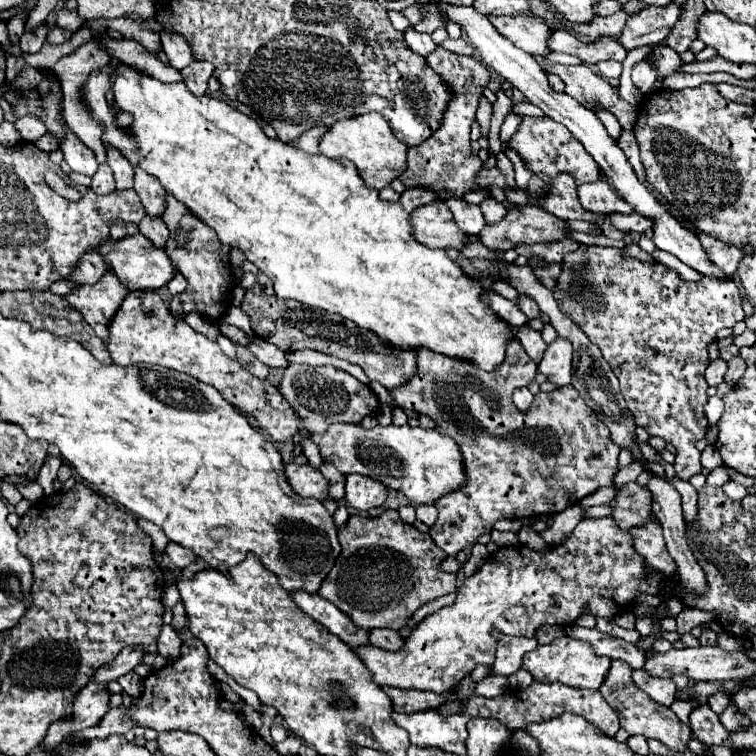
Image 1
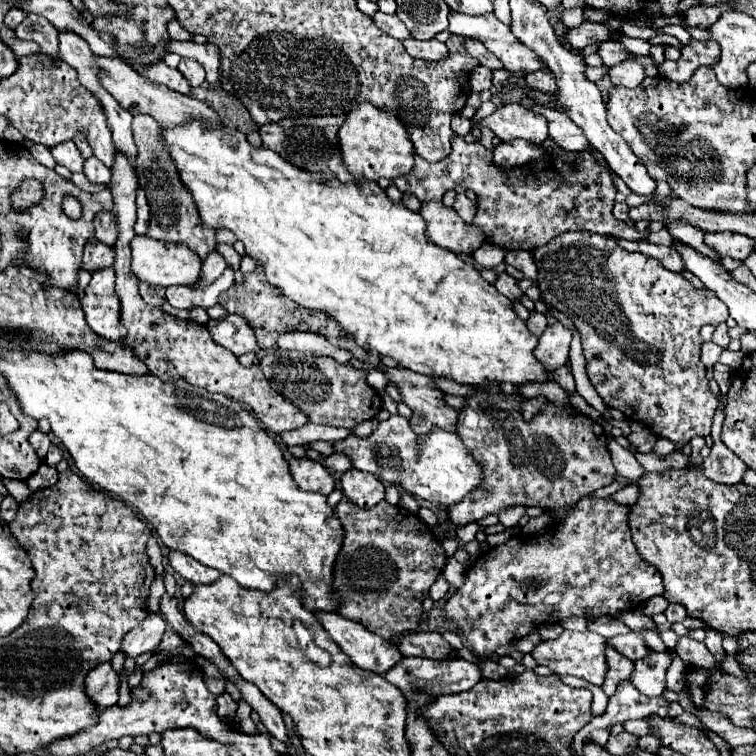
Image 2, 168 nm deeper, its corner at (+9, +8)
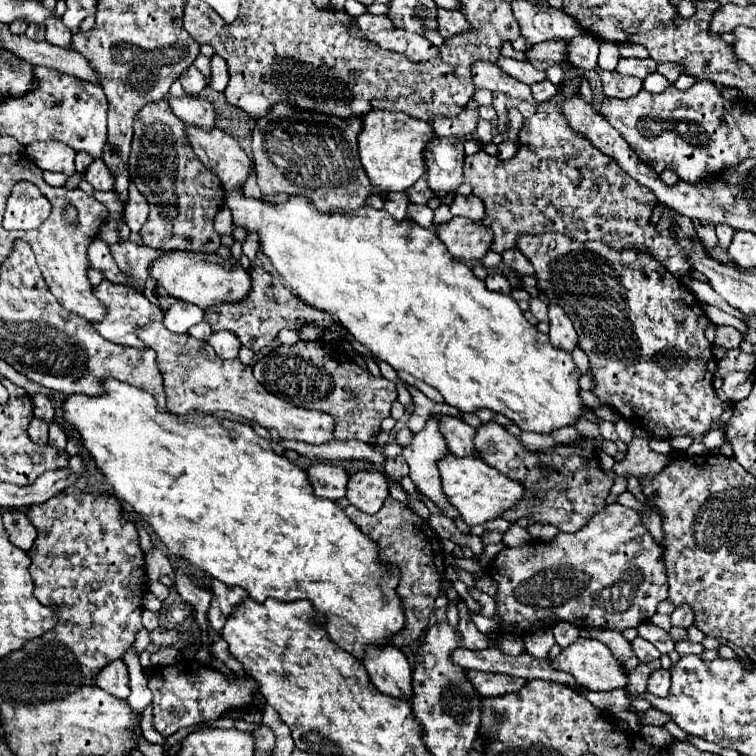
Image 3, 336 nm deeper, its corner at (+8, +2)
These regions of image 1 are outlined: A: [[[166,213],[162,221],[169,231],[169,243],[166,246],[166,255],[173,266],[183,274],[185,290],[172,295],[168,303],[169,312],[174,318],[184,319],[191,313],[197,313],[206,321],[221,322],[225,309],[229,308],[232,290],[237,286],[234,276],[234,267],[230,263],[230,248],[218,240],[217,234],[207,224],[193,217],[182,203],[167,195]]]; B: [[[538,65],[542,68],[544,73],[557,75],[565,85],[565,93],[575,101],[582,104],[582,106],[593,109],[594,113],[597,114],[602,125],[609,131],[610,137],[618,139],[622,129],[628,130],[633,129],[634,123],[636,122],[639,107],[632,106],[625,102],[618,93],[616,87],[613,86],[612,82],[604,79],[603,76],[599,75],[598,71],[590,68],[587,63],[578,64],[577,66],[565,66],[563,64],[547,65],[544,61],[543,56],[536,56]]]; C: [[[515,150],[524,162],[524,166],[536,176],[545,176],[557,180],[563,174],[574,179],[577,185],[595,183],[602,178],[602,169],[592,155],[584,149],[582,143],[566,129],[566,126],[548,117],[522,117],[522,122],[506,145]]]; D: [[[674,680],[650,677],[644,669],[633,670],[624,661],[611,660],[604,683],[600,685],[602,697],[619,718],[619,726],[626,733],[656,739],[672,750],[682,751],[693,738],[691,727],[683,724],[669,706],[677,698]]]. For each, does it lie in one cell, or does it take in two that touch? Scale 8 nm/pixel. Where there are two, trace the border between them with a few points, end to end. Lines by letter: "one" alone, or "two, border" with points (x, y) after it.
A: one
B: two, border (593, 109), (605, 109), (623, 128)
C: one
D: two, border (633, 670), (631, 674), (633, 683), (653, 701), (668, 707)

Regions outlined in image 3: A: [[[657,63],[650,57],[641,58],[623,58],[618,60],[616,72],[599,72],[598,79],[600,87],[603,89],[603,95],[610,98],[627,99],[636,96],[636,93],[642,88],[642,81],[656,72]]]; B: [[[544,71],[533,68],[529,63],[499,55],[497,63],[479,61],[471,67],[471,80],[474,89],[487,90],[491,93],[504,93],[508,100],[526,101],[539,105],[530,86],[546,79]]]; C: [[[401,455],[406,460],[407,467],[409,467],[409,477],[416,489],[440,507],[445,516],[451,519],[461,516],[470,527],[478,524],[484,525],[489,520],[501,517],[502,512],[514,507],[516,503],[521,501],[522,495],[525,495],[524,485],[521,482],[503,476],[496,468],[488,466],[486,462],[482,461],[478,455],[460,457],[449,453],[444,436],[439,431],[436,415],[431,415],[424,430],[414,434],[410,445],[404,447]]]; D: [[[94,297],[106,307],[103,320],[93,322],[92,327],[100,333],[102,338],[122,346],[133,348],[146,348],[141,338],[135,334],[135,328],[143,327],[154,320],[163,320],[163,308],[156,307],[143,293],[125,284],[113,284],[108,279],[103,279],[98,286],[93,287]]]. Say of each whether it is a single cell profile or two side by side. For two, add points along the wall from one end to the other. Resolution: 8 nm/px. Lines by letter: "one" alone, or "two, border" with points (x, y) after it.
A: two, border (616, 72), (636, 75), (642, 80)
B: two, border (497, 63), (502, 70), (529, 86)
C: two, border (449, 453), (444, 455), (436, 463), (436, 466), (439, 473), (441, 492), (459, 515)
D: one

